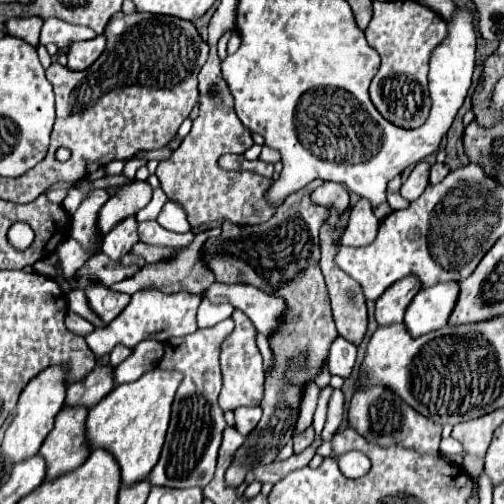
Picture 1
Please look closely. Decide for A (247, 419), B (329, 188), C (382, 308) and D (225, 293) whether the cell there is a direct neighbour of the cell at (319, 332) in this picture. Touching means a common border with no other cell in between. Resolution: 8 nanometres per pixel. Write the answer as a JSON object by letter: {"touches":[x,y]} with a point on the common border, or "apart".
{"A":{"touches":[258,421]},"B":{"touches":[315,202]},"C":"apart","D":{"touches":[263,293]}}

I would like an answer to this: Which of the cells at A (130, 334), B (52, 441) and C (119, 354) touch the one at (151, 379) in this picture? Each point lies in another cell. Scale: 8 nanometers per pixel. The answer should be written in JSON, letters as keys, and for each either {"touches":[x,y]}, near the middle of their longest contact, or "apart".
{"A":"apart","B":{"touches":[85,431]},"C":"apart"}

